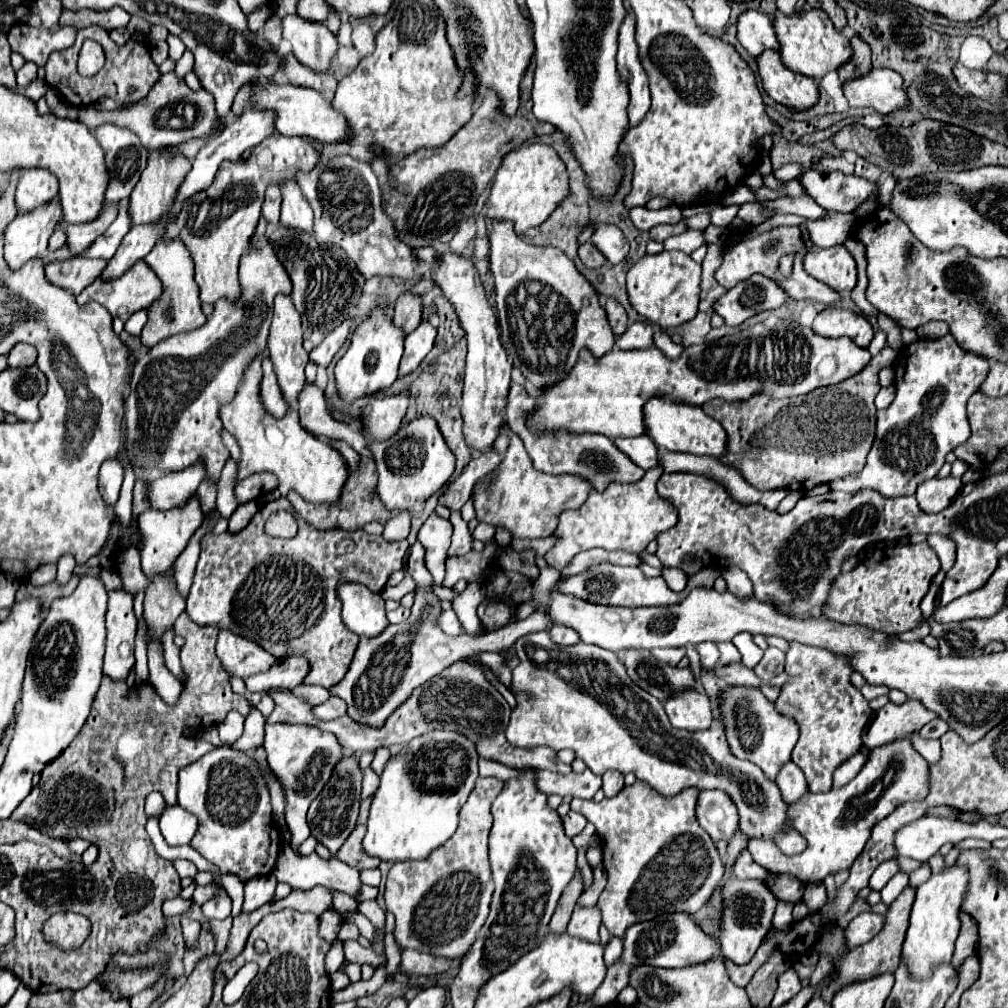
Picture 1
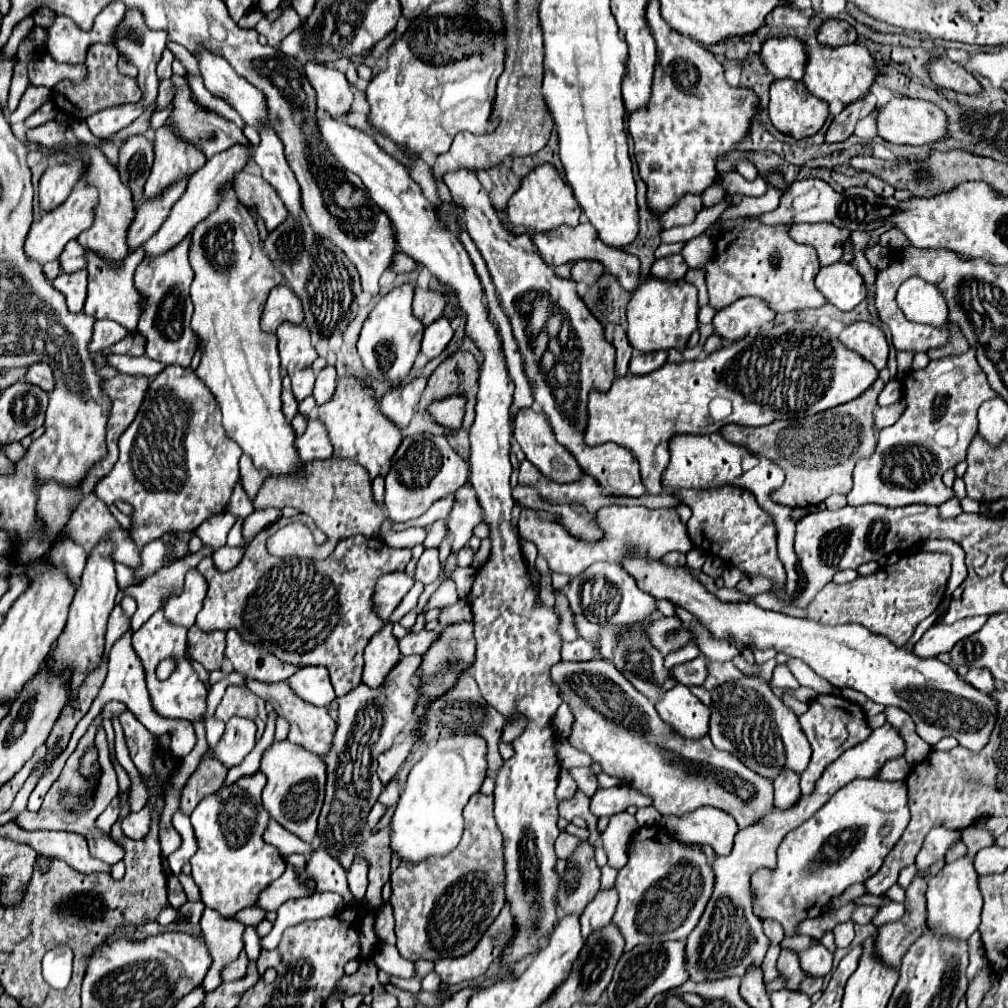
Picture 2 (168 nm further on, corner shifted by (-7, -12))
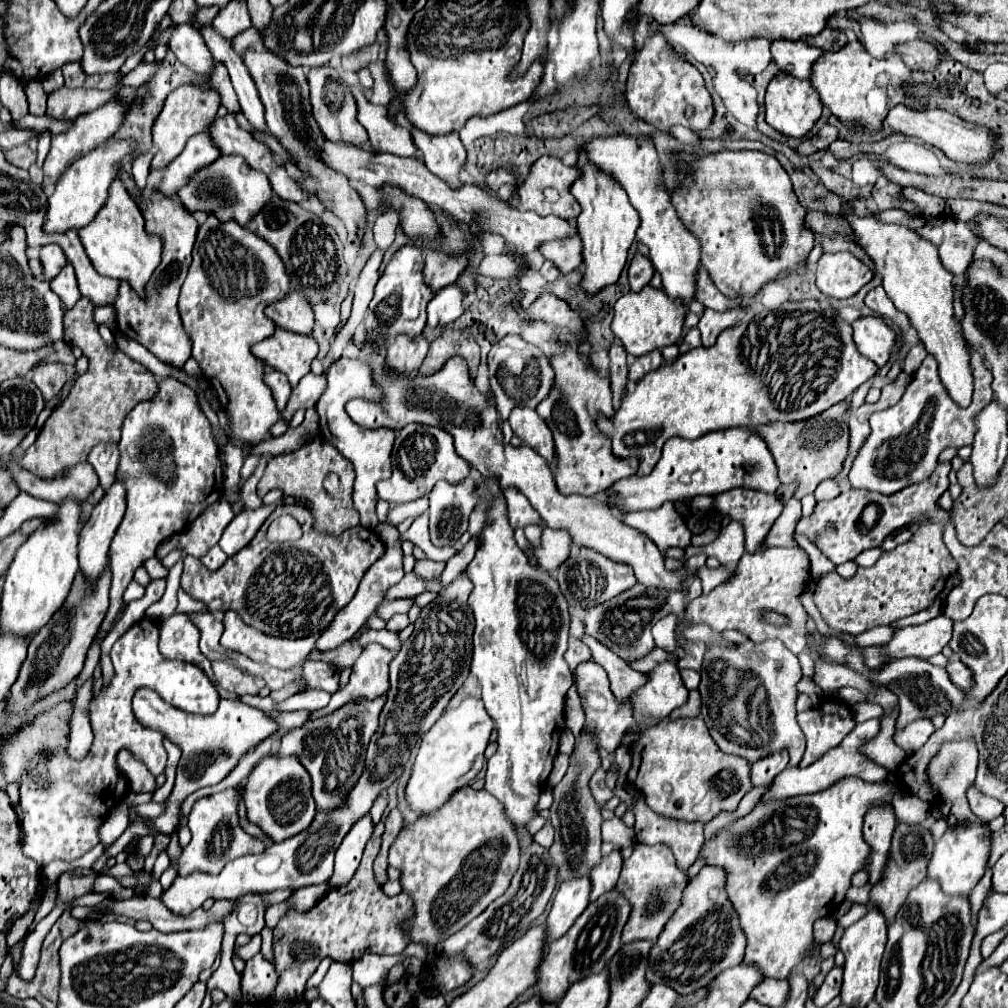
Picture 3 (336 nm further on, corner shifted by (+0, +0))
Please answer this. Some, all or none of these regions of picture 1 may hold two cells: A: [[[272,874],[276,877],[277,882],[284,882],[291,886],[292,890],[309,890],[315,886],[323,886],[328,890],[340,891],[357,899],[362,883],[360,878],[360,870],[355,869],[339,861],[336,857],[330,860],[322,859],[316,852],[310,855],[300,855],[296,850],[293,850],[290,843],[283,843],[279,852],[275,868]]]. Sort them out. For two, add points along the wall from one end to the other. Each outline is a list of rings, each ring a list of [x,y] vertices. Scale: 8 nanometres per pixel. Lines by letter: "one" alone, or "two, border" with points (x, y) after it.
A: one

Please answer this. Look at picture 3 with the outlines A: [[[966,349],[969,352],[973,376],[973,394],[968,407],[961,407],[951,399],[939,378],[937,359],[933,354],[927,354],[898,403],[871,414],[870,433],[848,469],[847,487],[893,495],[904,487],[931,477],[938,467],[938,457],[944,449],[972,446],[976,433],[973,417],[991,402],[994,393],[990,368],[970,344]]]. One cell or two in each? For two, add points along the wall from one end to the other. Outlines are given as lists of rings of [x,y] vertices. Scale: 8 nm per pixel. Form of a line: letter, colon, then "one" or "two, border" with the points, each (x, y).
A: one

